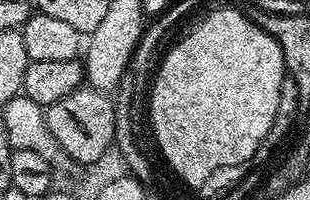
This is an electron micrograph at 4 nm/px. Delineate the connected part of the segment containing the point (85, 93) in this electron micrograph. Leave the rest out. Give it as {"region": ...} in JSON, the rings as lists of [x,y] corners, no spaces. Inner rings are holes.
{"region":[[[85,85],[45,111],[47,128],[58,144],[80,166],[87,167],[101,160],[114,146],[116,115],[114,100],[106,93]]]}

